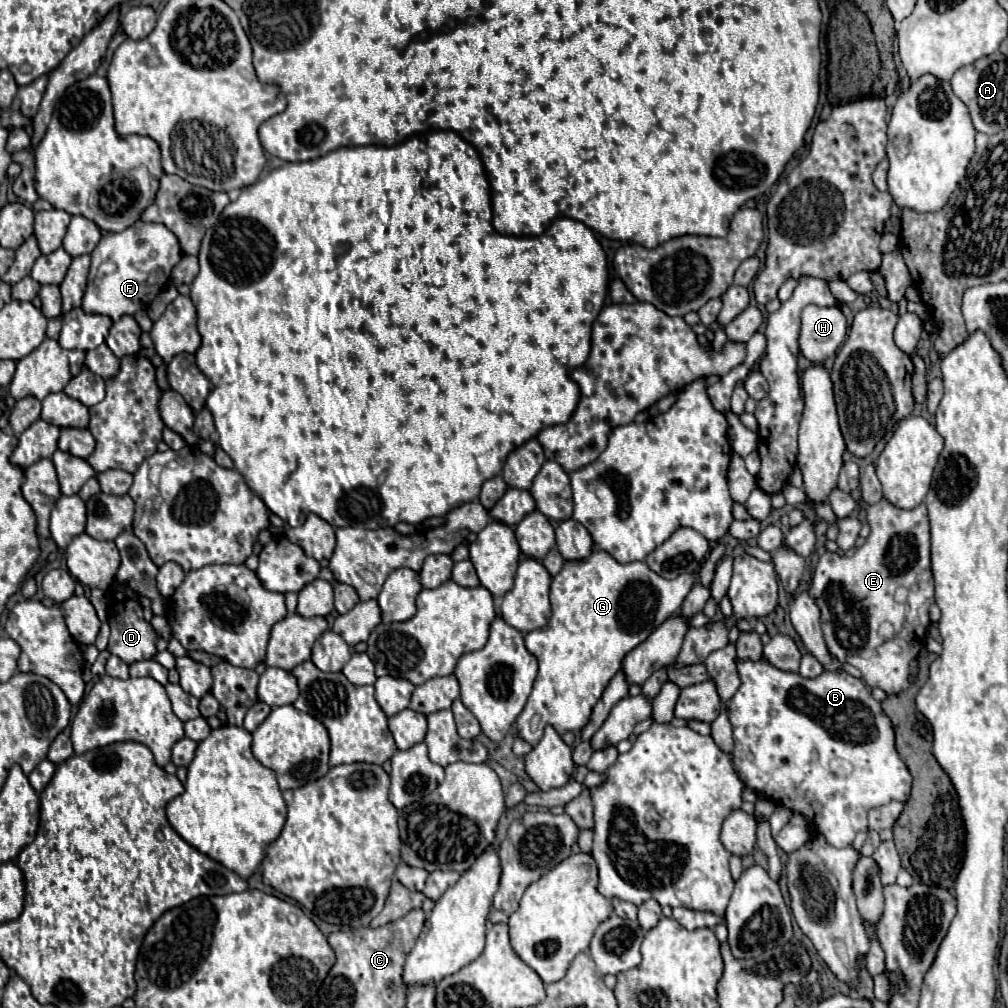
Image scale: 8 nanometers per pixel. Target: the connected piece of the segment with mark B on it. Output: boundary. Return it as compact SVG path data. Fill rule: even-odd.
M765 657L757 659L757 661L751 661L751 659L737 659L737 671L739 671L739 679L741 679L741 685L737 689L737 693L723 703L725 711L729 713L729 721L731 721L731 727L733 727L733 741L735 741L735 749L731 753L733 757L733 767L737 771L737 775L745 781L747 787L751 787L755 793L759 793L761 797L765 797L767 801L775 803L775 805L781 805L785 809L791 809L791 811L797 811L801 813L805 819L809 819L809 823L813 823L815 831L821 833L827 843L831 843L833 847L841 849L841 847L849 847L855 839L855 835L863 829L867 829L867 813L869 809L873 807L881 807L889 801L901 801L905 803L909 799L909 791L911 791L911 773L907 769L907 765L901 761L901 757L897 755L895 751L895 735L893 735L893 725L889 721L889 717L883 713L881 709L881 703L873 699L869 687L849 675L847 671L843 669L837 669L837 671L823 671L819 677L813 677L813 679L807 679L807 677L801 677L799 673L793 673L793 671L783 671L783 669L777 669L775 665L771 665Z

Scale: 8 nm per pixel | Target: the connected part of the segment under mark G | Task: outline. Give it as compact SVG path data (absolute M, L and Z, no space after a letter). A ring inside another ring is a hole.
M593 551L585 561L567 561L551 583L553 615L549 623L543 629L525 635L525 647L537 659L539 673L535 677L529 701L515 721L519 739L531 745L539 743L545 725L553 725L559 735L565 731L581 731L587 725L591 709L599 701L609 679L621 669L623 657L643 643L667 617L675 615L691 587L697 583L697 573L685 573L677 579L663 579L657 573L651 573L643 561L621 565L603 551Z

